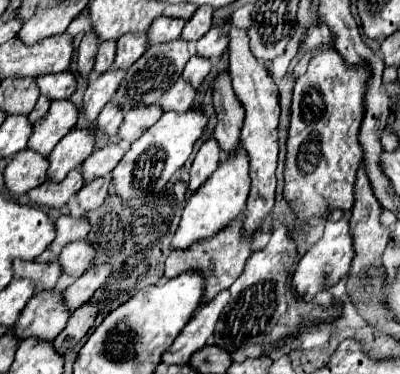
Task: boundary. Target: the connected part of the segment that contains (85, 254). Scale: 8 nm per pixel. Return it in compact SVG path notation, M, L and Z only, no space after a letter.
M87 239L73 241L59 255L59 263L63 267L63 273L71 279L81 277L91 267L93 259L95 259L95 247Z

